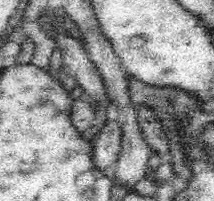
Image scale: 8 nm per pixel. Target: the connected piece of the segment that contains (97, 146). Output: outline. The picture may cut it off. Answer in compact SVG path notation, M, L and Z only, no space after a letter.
M114 113L91 144L93 144L93 162L100 170L116 163L122 148L122 141L121 128Z

